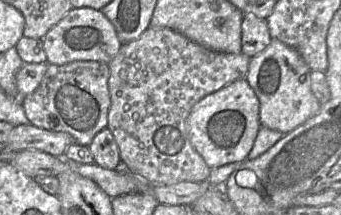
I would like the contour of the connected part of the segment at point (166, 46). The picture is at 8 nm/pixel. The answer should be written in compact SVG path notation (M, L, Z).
M150 27L137 39L122 44L108 63L110 108L107 128L118 145L124 170L152 184L172 185L182 181L206 182L210 167L190 143L187 119L192 107L203 97L246 77L250 58L203 47L177 31Z

